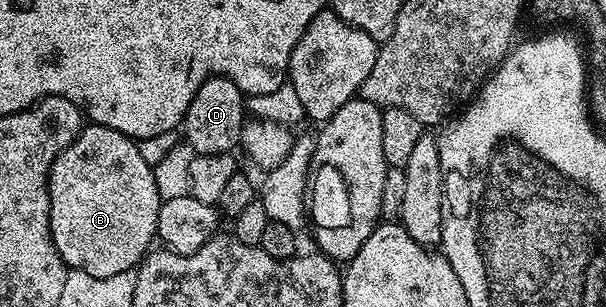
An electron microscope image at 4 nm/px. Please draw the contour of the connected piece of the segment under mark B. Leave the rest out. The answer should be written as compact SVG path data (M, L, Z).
M90 123L78 132L78 138L67 149L60 151L60 155L52 163L50 182L48 183L48 191L50 192L50 234L56 243L56 251L61 255L67 270L79 269L93 277L120 275L131 272L136 266L140 265L141 260L151 250L157 238L159 207L162 200L157 187L155 168L151 162L148 163L137 145L139 144L133 138L124 135L120 131L112 131L112 127Z

